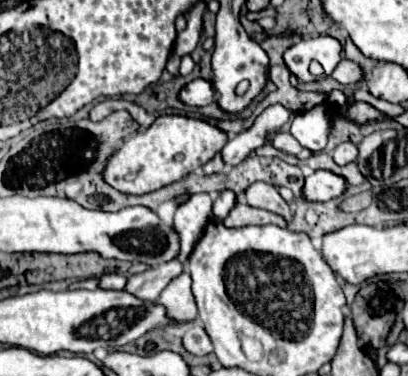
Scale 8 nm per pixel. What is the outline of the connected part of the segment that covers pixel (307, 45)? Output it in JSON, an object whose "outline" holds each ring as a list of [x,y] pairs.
{"outline":[[[317,36],[317,38],[299,40],[283,54],[283,58],[289,70],[301,82],[313,82],[315,76],[309,72],[309,62],[317,60],[325,68],[325,76],[331,76],[331,72],[341,60],[341,52],[343,52],[343,46],[339,40],[331,36]]]}

